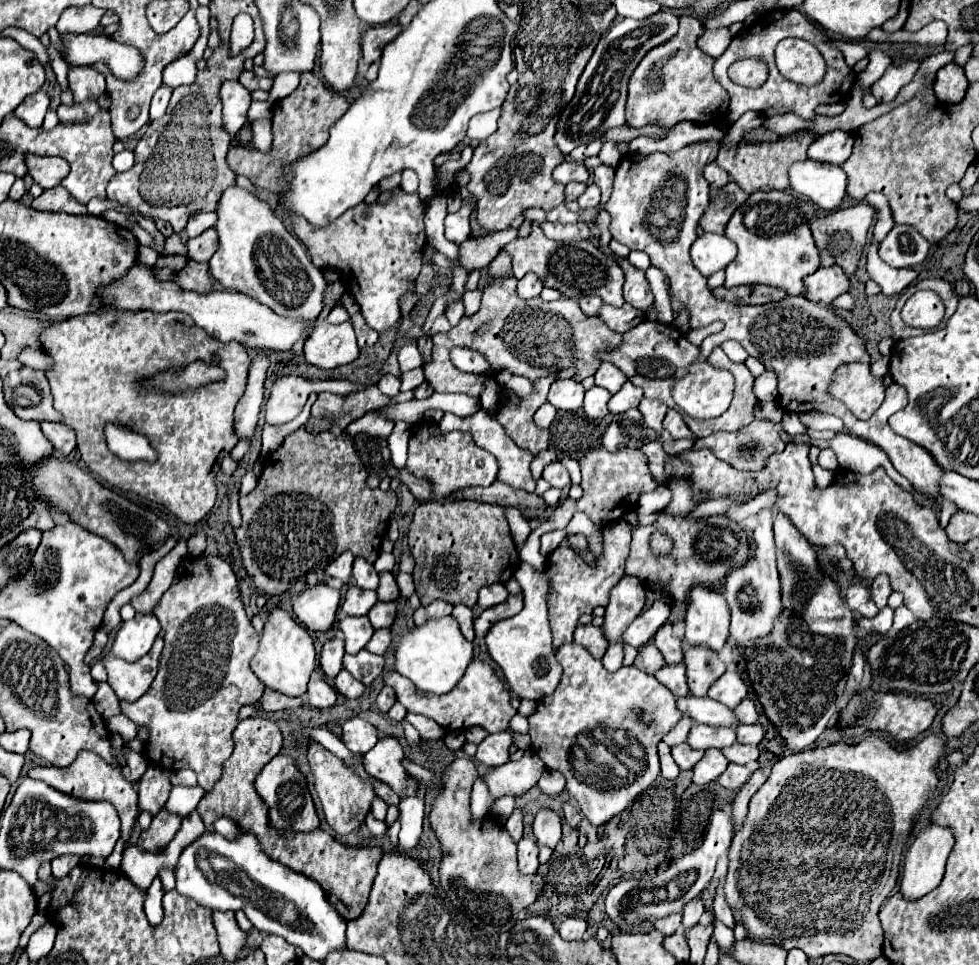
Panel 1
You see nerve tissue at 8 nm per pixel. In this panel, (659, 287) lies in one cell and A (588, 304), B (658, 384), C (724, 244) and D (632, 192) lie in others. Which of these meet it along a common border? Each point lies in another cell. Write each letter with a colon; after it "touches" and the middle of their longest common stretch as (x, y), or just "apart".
A: apart
B: touches (664, 323)
C: apart
D: touches (667, 282)

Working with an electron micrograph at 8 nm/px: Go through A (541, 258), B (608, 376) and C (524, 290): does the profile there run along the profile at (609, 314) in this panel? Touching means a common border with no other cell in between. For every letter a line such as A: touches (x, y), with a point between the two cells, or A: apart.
A: touches (614, 305)
B: apart
C: apart

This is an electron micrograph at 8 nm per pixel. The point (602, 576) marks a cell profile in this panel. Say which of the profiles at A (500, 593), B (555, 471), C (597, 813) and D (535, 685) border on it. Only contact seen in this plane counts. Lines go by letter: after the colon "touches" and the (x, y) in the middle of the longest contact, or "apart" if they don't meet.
A: apart
B: apart
C: touches (564, 643)
D: touches (547, 609)

